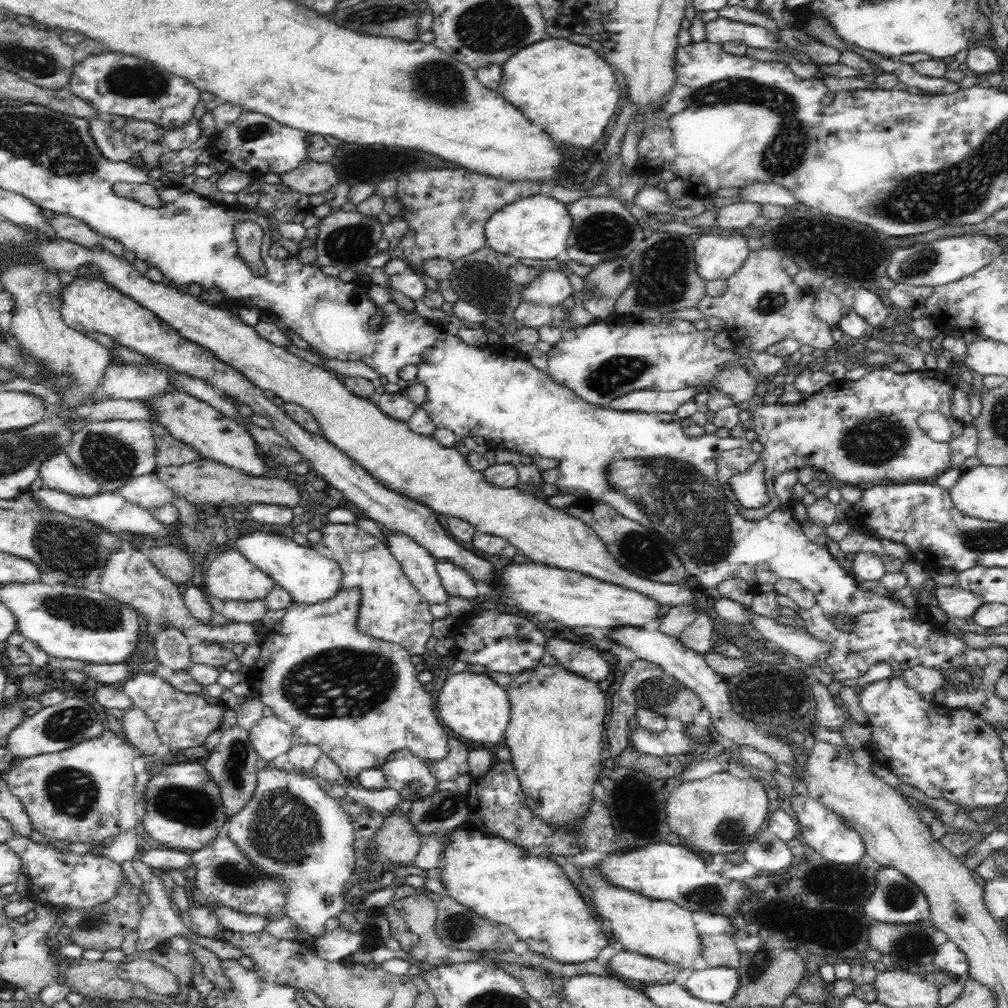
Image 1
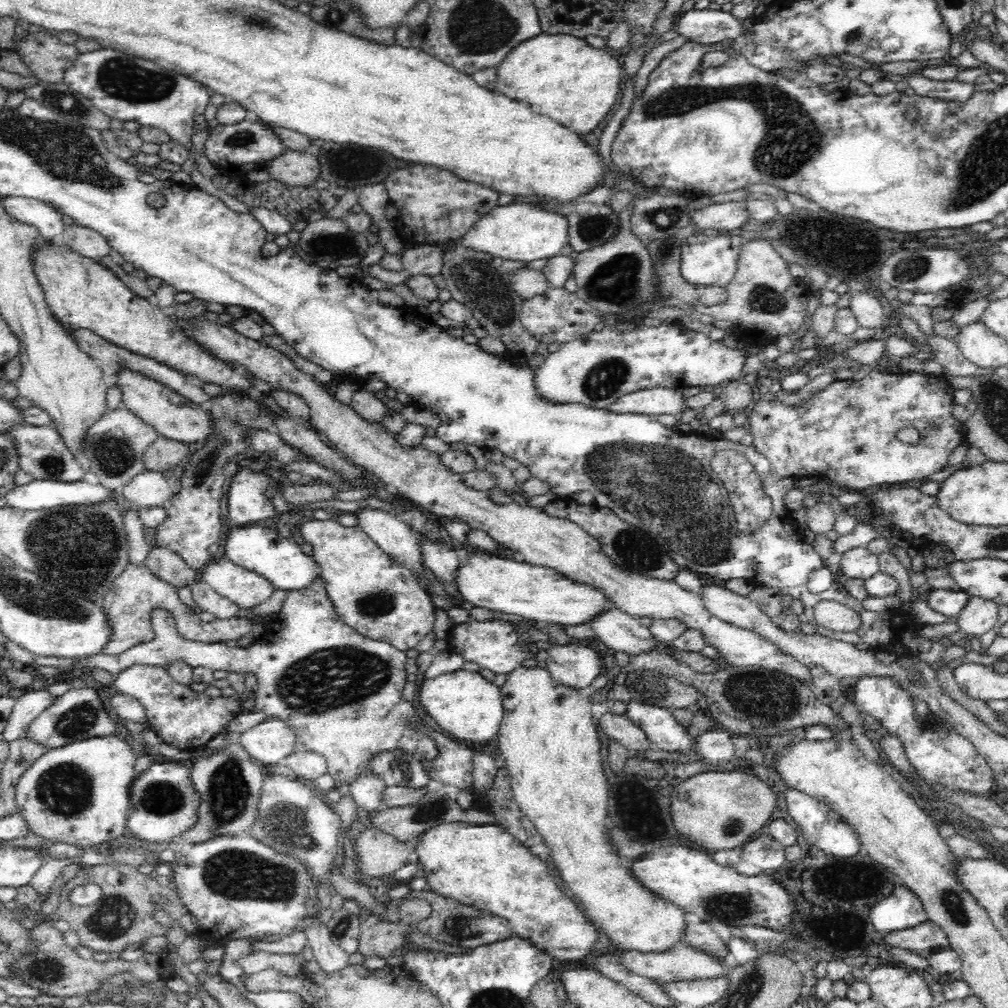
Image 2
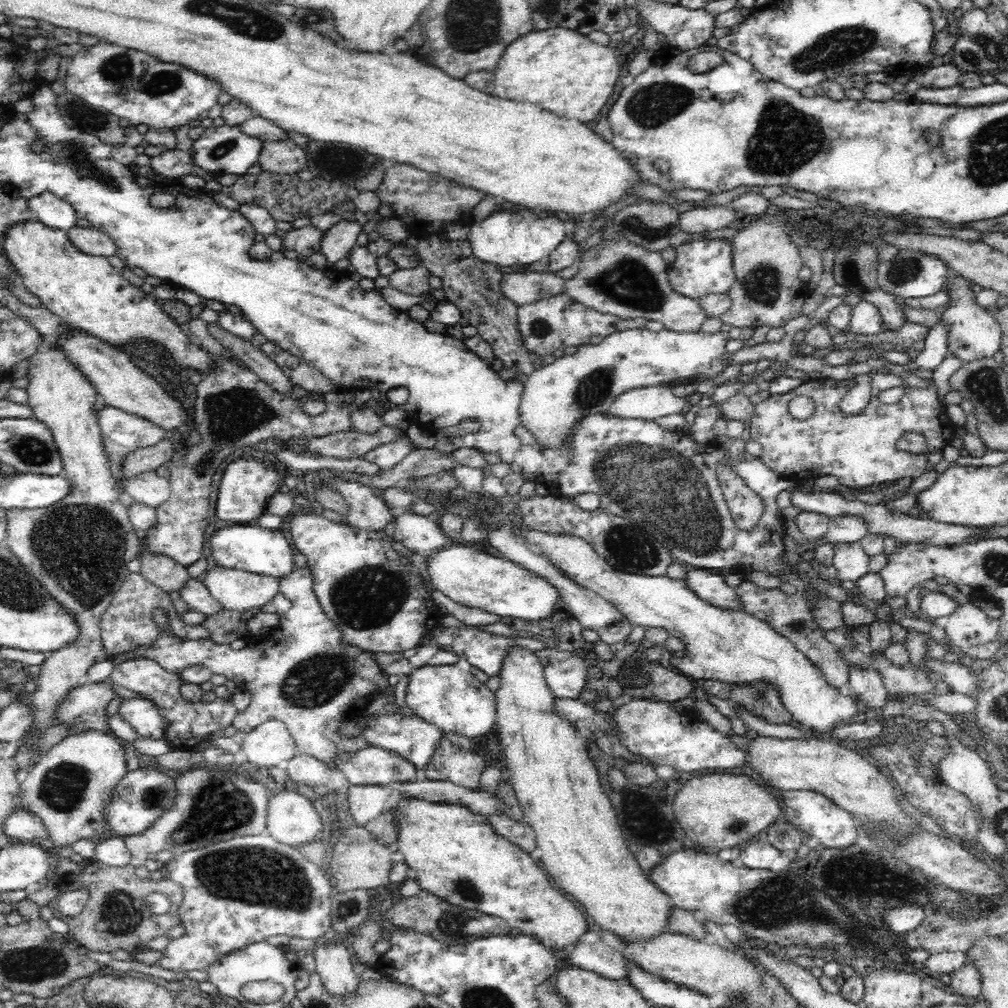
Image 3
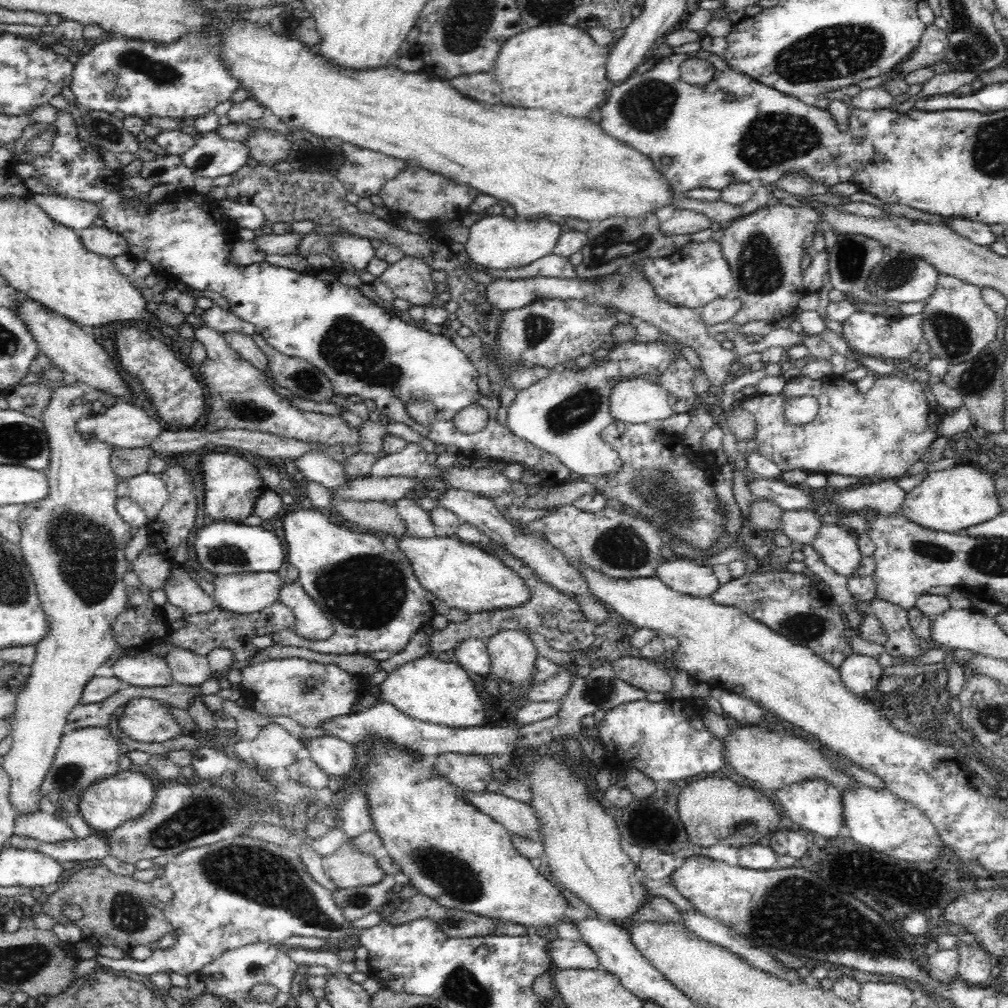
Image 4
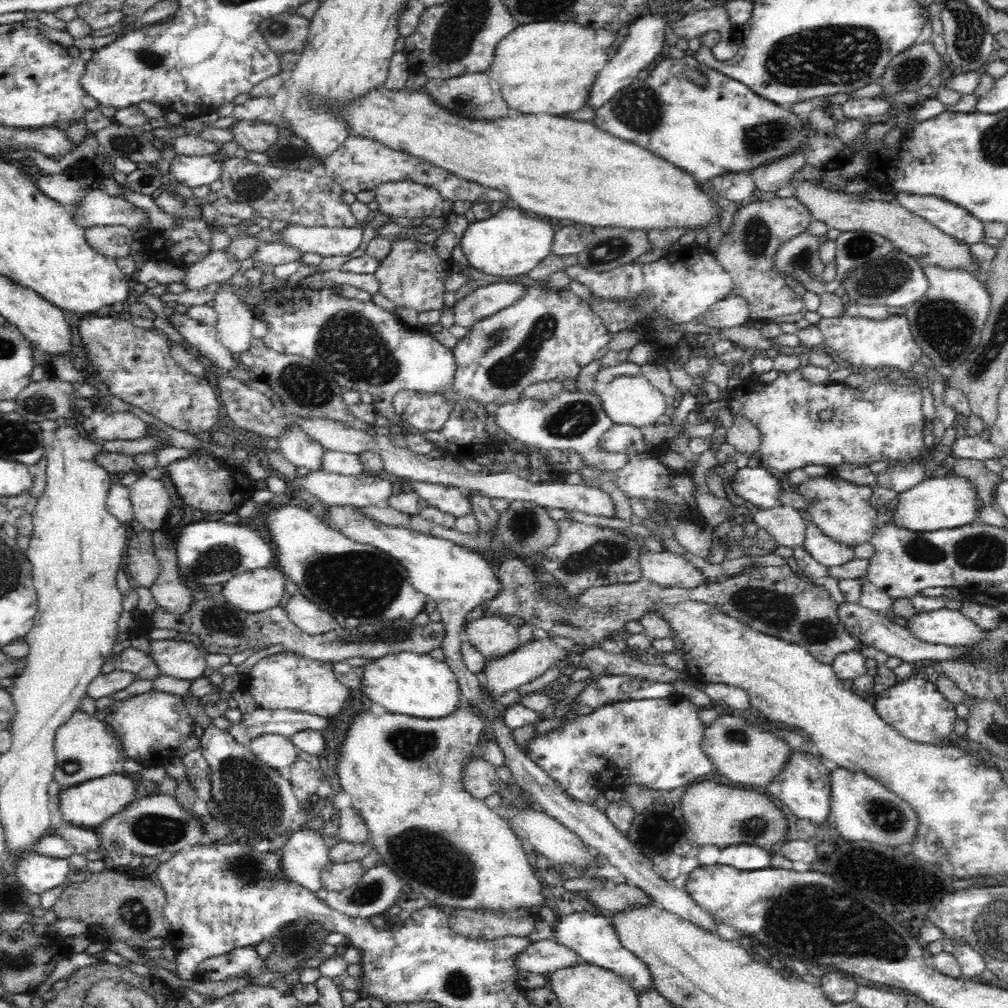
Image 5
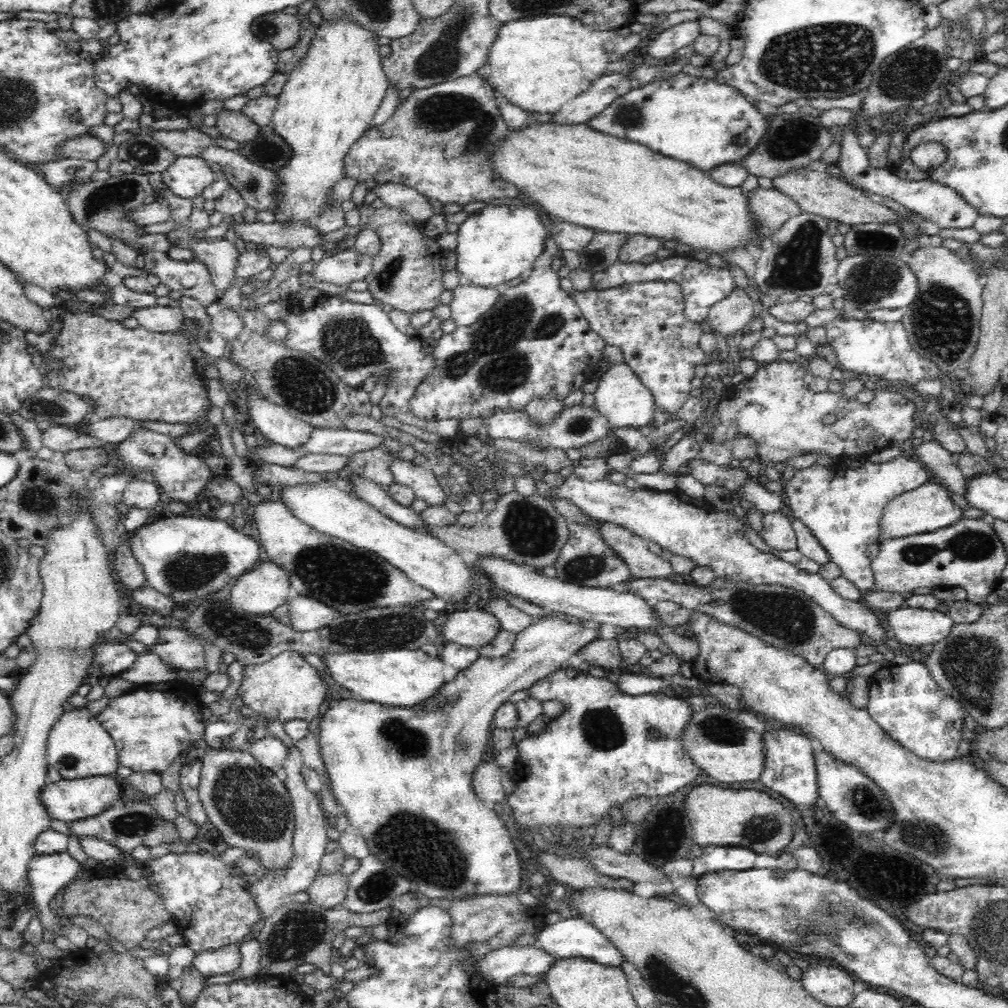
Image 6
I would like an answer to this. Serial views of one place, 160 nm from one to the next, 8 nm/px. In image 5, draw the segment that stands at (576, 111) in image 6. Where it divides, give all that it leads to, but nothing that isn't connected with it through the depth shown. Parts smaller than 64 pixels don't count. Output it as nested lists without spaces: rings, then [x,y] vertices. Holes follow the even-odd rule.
[[[652,14],[652,16],[645,16],[636,20],[634,24],[631,24],[628,29],[628,36],[626,40],[622,42],[622,46],[618,48],[616,56],[612,60],[608,60],[606,64],[599,70],[596,82],[590,90],[590,102],[588,106],[594,107],[594,109],[601,108],[606,105],[606,102],[618,94],[619,90],[630,86],[632,82],[637,78],[638,72],[646,69],[650,62],[654,61],[659,54],[662,53],[662,44],[664,44],[664,36],[666,36],[666,30],[668,30],[668,24],[664,22],[664,18],[660,18],[660,14]]]

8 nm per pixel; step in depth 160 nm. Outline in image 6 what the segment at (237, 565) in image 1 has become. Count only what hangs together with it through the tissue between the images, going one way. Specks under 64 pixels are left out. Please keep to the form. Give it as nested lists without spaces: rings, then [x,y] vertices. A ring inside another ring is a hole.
[[[262,561],[236,578],[230,602],[244,612],[266,616],[292,595],[290,574],[272,561]]]

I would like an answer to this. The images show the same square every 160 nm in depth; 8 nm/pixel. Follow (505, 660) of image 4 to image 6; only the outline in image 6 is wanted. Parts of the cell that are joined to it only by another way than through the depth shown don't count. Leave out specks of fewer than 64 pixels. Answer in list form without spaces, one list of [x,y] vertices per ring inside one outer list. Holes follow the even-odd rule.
[[[476,607],[442,614],[438,626],[441,639],[476,650],[489,645],[502,629],[493,614]]]

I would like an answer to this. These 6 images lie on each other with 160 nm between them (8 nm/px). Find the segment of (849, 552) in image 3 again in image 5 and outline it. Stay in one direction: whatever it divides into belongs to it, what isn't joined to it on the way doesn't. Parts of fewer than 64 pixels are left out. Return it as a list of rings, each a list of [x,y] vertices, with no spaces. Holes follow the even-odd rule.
[[[806,522],[806,539],[803,547],[824,566],[842,566],[855,558],[854,547],[830,539],[812,522]]]

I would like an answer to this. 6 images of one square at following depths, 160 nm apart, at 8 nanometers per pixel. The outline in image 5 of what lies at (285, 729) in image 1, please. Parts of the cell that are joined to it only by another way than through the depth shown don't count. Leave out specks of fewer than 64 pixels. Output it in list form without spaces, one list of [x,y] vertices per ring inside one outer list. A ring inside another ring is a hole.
[[[268,734],[256,738],[251,745],[247,747],[258,757],[258,760],[274,767],[284,779],[291,779],[291,768],[298,757],[297,747],[290,738]]]

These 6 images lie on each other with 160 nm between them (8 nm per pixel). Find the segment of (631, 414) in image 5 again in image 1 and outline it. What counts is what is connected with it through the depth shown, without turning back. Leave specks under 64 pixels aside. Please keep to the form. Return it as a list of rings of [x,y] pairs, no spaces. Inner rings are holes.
[[[686,387],[668,392],[634,390],[624,396],[615,398],[608,404],[608,407],[612,410],[638,411],[653,414],[658,412],[674,413],[694,396],[694,387]]]

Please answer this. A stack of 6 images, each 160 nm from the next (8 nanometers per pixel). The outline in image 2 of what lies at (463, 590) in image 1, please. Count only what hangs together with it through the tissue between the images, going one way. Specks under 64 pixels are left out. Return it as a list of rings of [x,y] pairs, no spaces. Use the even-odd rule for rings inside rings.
[[[420,538],[420,548],[423,556],[423,564],[442,582],[455,579],[459,565],[458,555],[448,545],[438,545],[438,542],[427,542],[426,538]]]

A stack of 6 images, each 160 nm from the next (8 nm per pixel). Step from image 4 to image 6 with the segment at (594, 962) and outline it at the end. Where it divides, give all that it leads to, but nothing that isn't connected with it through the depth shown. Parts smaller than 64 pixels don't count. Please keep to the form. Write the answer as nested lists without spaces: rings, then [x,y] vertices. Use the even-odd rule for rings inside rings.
[[[514,944],[492,950],[478,961],[478,968],[481,968],[482,979],[500,986],[517,975],[544,976],[560,960],[535,945]]]

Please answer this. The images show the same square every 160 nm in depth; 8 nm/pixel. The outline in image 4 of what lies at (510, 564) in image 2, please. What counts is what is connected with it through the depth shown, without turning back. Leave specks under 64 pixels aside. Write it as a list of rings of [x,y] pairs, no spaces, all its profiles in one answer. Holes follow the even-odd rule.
[[[437,534],[434,538],[398,537],[398,548],[405,554],[421,586],[435,595],[435,602],[462,612],[474,614],[496,610],[510,610],[526,606],[532,600],[517,571],[510,570],[497,554],[484,552],[480,546]]]

